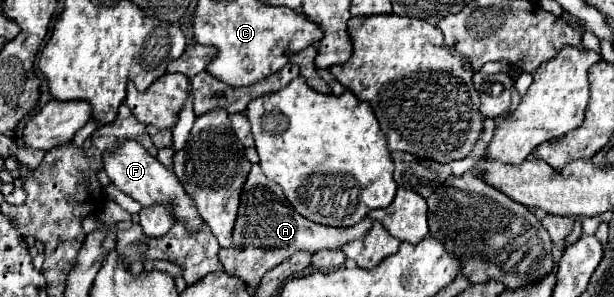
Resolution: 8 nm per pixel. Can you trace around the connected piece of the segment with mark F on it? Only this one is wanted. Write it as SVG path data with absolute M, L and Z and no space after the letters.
M124 140L124 142L118 144L118 152L104 152L102 160L104 160L104 170L108 172L108 178L116 184L116 188L120 188L124 194L132 196L142 206L172 202L176 218L186 222L190 230L196 230L196 228L202 226L202 218L198 216L198 212L194 208L194 202L184 192L178 178L170 170L166 170L152 154L148 154L146 148L140 142Z

